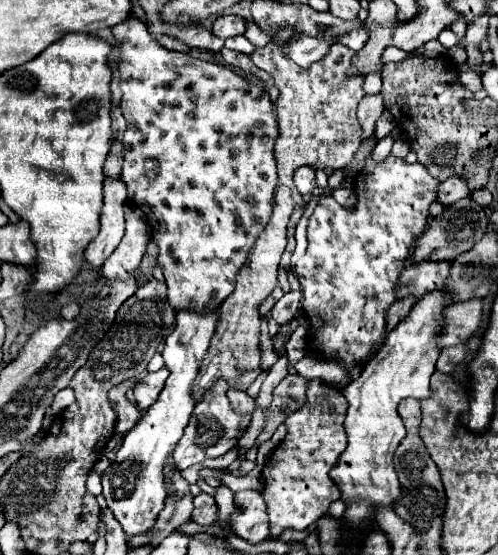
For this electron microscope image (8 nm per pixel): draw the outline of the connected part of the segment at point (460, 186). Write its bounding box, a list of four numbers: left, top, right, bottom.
[438,175,472,205]

